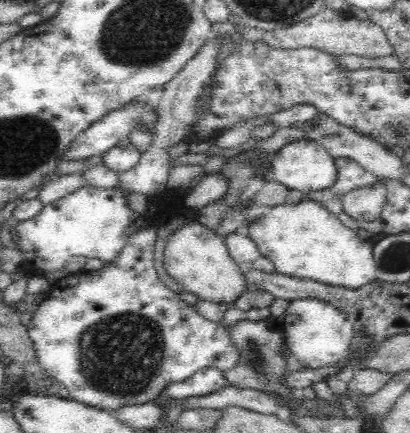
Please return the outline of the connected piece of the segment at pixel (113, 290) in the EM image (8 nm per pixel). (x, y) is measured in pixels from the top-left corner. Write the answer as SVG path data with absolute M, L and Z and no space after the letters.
M158 225L144 226L134 231L126 240L124 248L120 250L120 254L112 260L112 262L104 263L104 266L98 270L80 270L75 273L69 273L66 276L54 280L46 294L44 300L38 306L38 309L32 314L30 324L27 326L29 338L32 340L36 357L42 369L55 381L63 385L69 392L70 398L82 402L94 408L110 410L113 412L120 406L128 406L128 404L142 404L145 402L159 402L162 398L167 383L175 381L184 381L191 378L196 372L204 370L204 368L214 368L222 373L228 372L236 368L236 364L240 363L240 353L238 347L228 333L228 327L216 322L207 321L203 318L194 306L186 303L178 293L168 289L158 278L156 269L154 268L154 244L156 244Z

